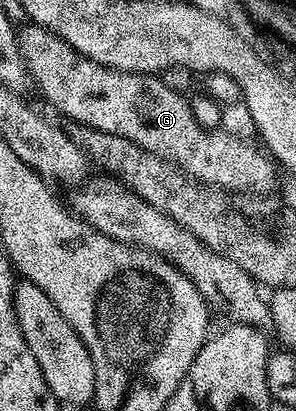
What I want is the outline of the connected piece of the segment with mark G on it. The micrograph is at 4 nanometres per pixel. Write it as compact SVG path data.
M28 23L18 29L17 35L28 77L68 121L129 139L183 168L193 178L225 192L274 193L280 172L276 161L262 147L254 148L254 143L246 139L201 127L193 116L190 99L182 92L169 90L158 75L122 72L93 62L40 24Z

